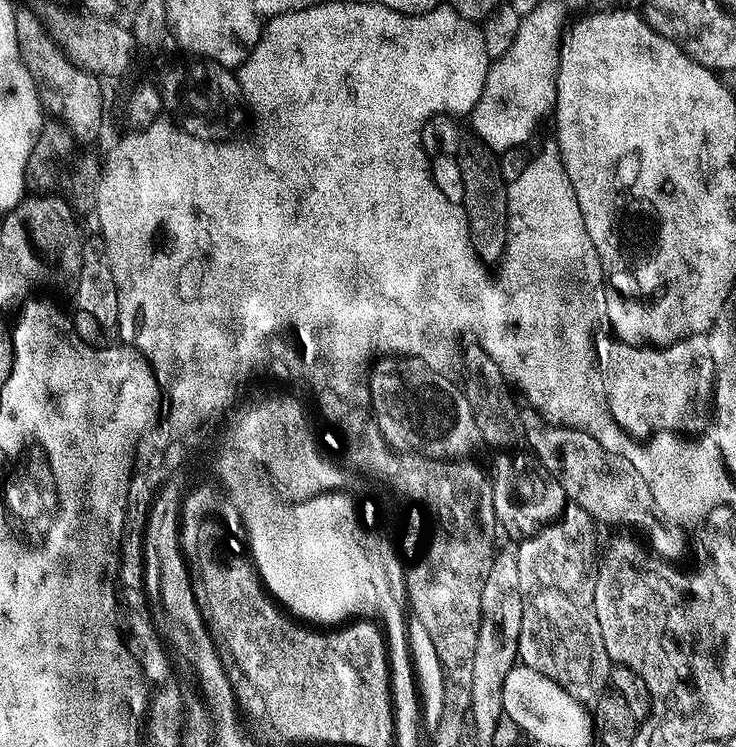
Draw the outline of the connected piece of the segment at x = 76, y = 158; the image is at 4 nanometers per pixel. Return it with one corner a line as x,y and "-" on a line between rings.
52,118
40,129
34,142
34,150
30,150
28,159
27,183
36,190
55,190
63,196
77,213
91,213
96,206
96,187
100,181
101,161
96,160
92,152
83,152
81,141
75,134
61,123

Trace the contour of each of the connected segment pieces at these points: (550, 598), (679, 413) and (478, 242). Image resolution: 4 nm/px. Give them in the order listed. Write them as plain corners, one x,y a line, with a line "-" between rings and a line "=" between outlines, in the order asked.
569,503
560,520
545,523
535,536
526,536
515,545
518,558
518,586
522,590
522,634
518,642
518,660
521,665
546,678
550,678
570,698
588,706
605,695
608,675
614,667
602,642
602,630
594,614
594,586
598,571
598,548
596,552
596,521
578,505
=
615,338
597,339
596,341
596,363
600,365
600,377
604,383
604,393
608,399
608,412
612,415
612,419
632,438
642,438
638,436
648,436
651,432
660,432
665,428
666,431
672,432
675,428
692,428
696,424
696,419
703,414
704,411
709,411
710,405
714,400
716,390
716,367
714,366
714,358
711,354
711,348
708,345
707,339
693,338
690,340
679,340
677,344
667,346
641,346
638,344
627,344
625,340
=
470,144
461,147
458,153
464,191
462,207
468,219
468,233
480,263
484,266
496,263
499,265
508,250
508,185
502,178
497,153
485,144

